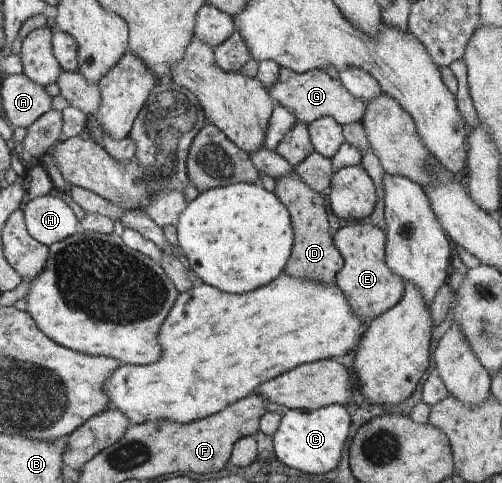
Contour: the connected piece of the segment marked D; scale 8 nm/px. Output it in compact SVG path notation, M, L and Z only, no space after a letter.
M295 168L287 176L275 179L274 193L278 194L278 197L286 205L294 232L292 253L289 262L287 262L285 273L295 276L295 278L315 280L315 282L334 282L337 273L343 268L344 258L335 246L322 194L311 190L311 187L299 178Z

